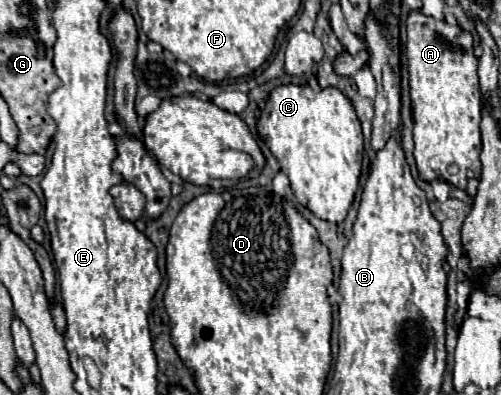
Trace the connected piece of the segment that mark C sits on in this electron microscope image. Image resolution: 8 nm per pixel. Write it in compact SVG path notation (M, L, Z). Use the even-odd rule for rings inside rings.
M284 84L270 92L258 118L258 134L290 178L296 200L318 218L342 222L354 200L362 170L364 138L352 102L338 88L314 92L308 84Z

